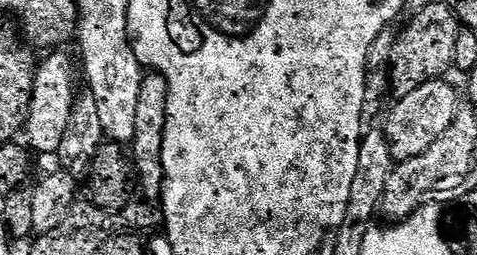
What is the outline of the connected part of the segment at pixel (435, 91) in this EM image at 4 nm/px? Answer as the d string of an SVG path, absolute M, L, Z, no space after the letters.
M447 80L421 84L421 88L409 92L409 96L398 99L394 104L396 106L392 108L391 115L387 118L385 133L391 155L395 157L396 163L413 160L417 156L421 156L421 152L429 152L429 148L433 148L434 142L441 140L441 136L445 136L445 132L449 132L449 128L461 108L461 102L455 95L454 88L447 83Z

